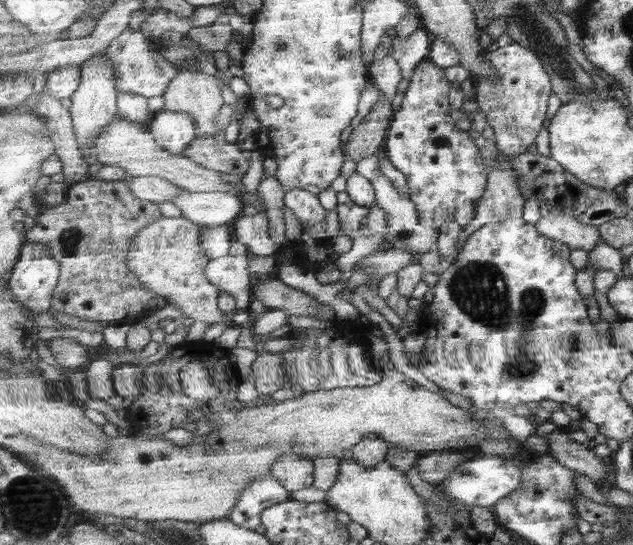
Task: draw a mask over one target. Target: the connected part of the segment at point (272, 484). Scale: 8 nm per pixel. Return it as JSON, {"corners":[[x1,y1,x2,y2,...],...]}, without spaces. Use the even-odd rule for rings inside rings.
{"corners":[[271,474,256,478,254,484,248,484,228,519,242,528,255,529,262,525,262,513,276,504,291,499,290,491]]}

